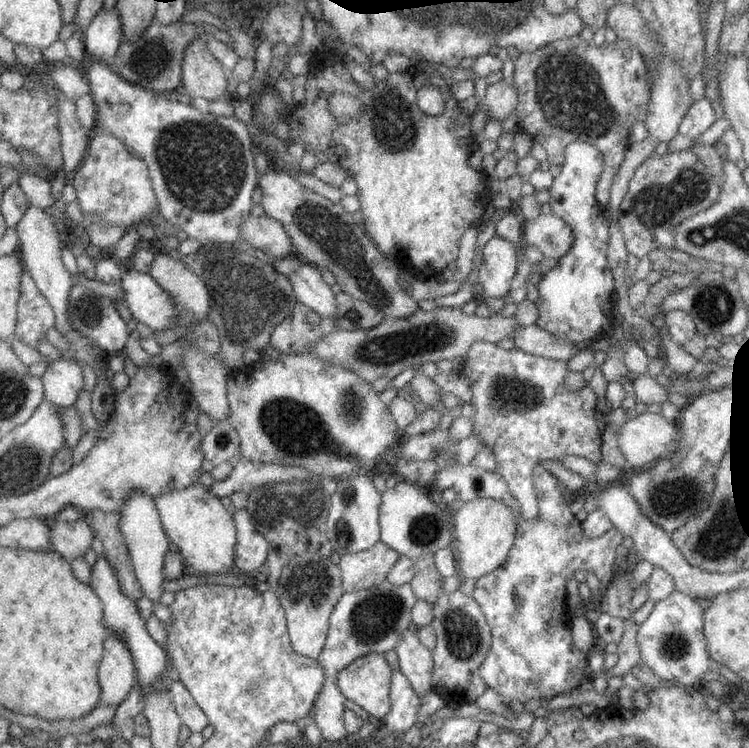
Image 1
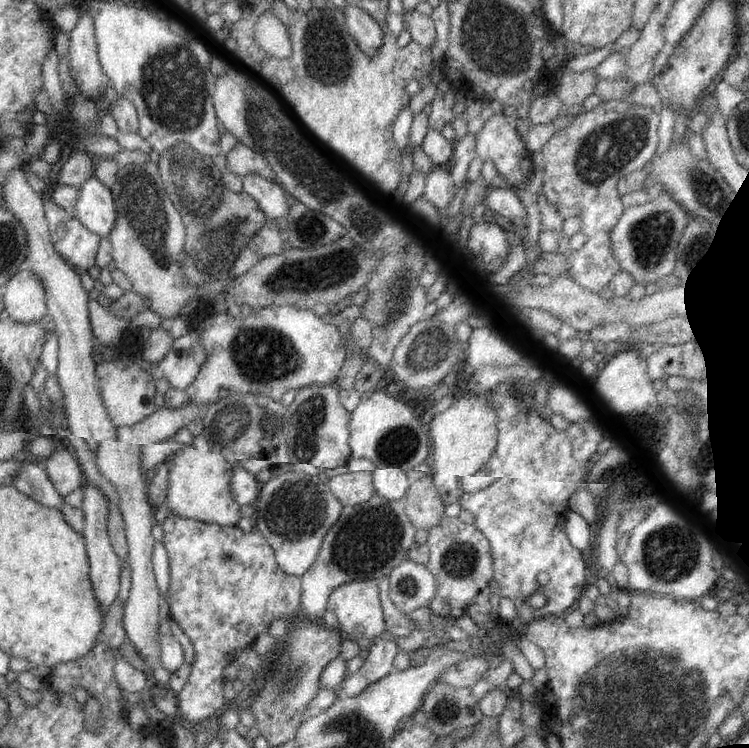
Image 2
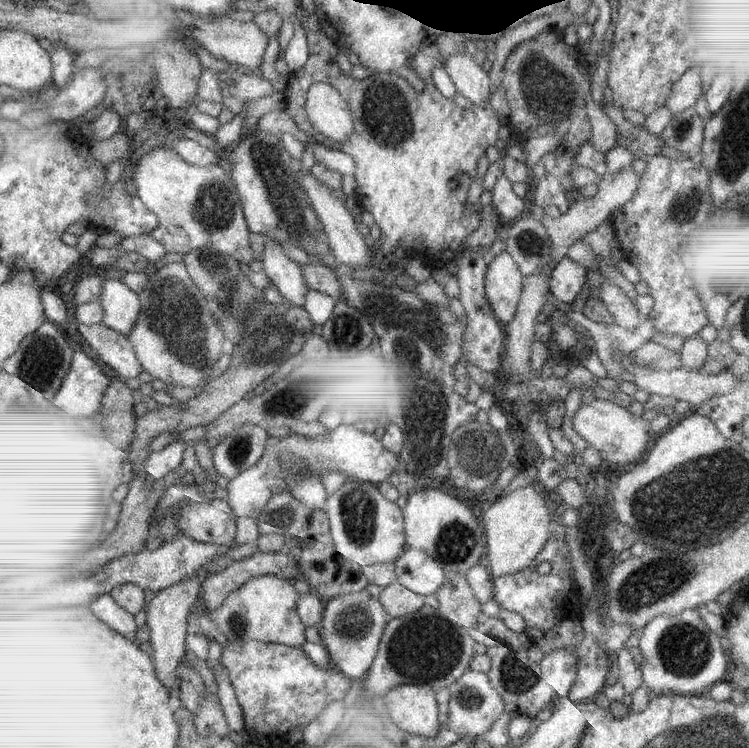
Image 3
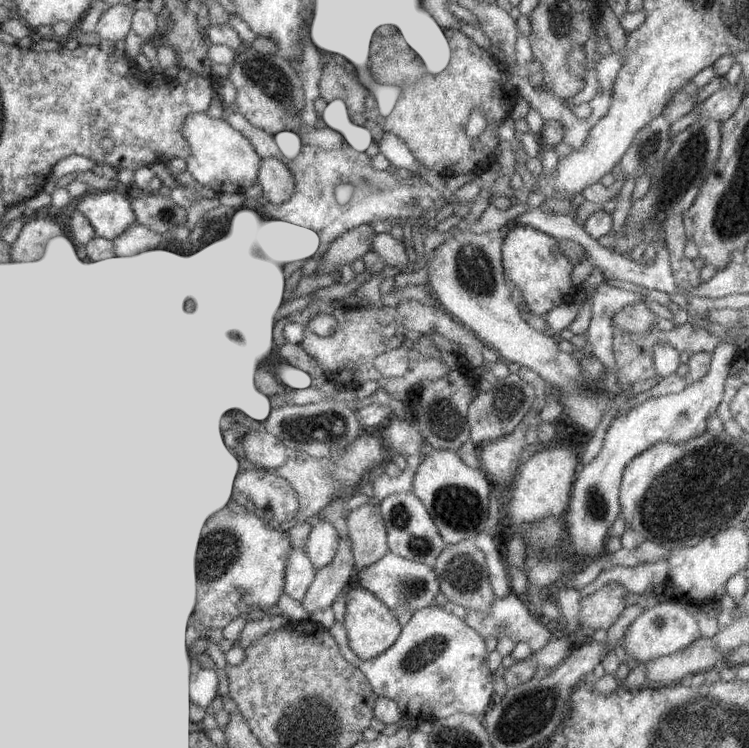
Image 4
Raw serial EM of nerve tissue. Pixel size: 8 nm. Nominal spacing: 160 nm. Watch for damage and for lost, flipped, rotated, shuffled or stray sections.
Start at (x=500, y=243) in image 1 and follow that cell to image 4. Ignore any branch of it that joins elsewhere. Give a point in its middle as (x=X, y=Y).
(x=531, y=259)

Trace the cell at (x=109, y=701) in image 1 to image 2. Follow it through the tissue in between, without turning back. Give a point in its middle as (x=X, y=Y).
(x=104, y=570)

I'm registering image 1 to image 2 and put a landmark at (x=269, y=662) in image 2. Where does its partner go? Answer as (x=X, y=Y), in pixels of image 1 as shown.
(x=286, y=733)

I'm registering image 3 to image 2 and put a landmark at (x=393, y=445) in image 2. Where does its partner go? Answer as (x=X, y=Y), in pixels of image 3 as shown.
(x=439, y=542)

